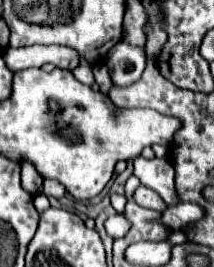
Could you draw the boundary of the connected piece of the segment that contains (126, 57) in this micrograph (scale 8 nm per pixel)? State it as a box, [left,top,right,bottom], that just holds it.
[106,42,148,86]

